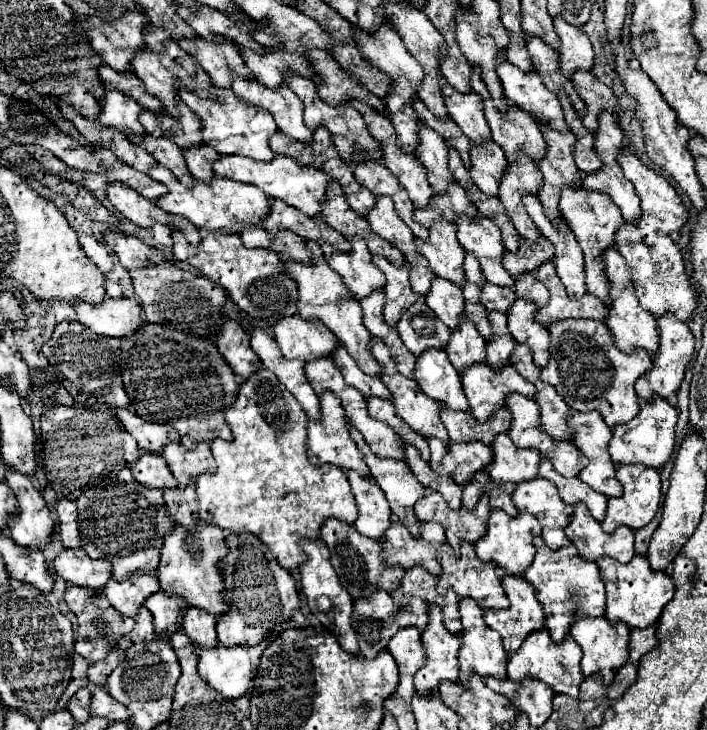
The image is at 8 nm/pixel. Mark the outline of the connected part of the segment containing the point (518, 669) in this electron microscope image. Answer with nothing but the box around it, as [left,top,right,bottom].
[508,629,584,697]

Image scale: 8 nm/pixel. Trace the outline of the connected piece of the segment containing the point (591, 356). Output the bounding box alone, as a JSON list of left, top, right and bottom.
[540,319,650,427]

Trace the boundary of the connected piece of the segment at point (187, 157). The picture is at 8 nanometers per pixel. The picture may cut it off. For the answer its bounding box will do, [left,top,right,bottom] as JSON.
[182,145,220,181]

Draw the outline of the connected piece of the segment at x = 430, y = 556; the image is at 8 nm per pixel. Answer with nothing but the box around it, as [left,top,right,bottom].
[380,519,446,577]

